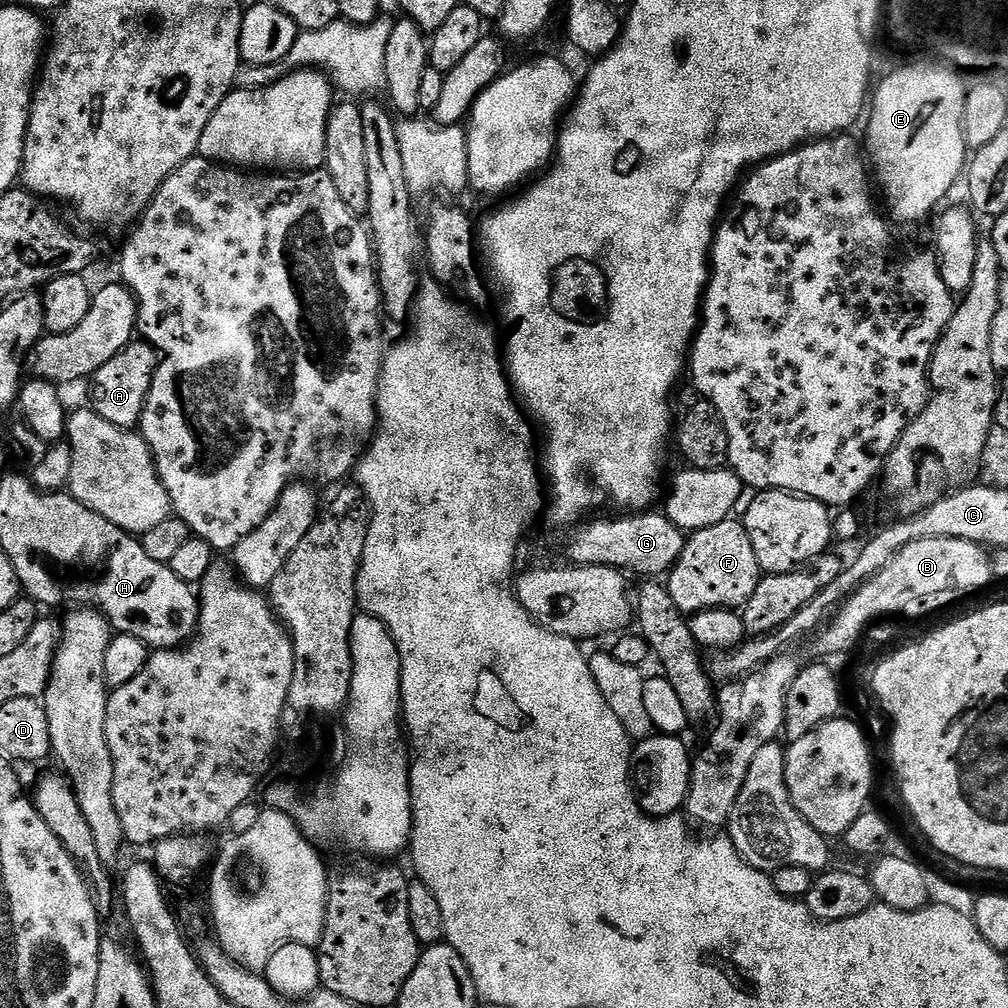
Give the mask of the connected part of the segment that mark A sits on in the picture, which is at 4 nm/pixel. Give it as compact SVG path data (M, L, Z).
M133 342L126 345L106 366L102 366L90 378L92 384L92 401L90 407L106 422L119 428L135 429L140 422L150 386L154 382L156 367L160 364L161 355L147 342Z

